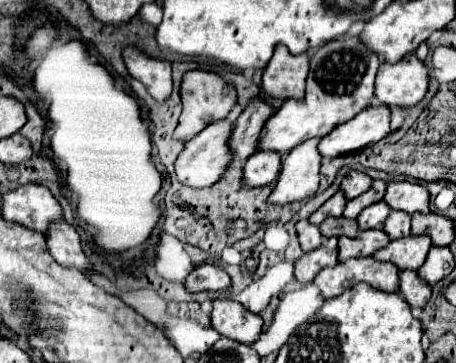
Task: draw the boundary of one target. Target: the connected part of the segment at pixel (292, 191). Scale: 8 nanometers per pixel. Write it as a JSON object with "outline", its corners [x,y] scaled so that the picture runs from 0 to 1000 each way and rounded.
{"outline":[[[680,380],[632,419],[618,441],[614,485],[588,540],[588,562],[636,562],[675,551],[702,512],[702,419],[697,380]]]}

